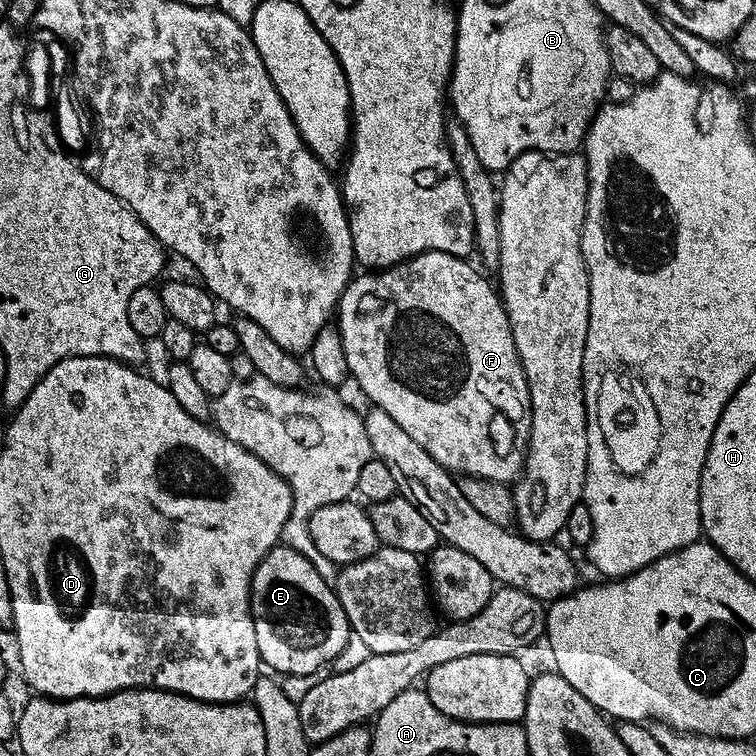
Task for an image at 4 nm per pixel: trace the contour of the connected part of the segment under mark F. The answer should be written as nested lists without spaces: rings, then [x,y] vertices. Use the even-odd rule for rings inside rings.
[[[428,251],[417,253],[411,260],[405,260],[403,263],[397,264],[389,269],[368,272],[364,274],[366,276],[357,275],[345,285],[345,288],[340,295],[338,311],[336,314],[336,325],[340,331],[340,337],[342,338],[343,350],[346,353],[349,375],[353,381],[356,380],[361,390],[372,400],[370,402],[375,407],[386,410],[386,414],[389,414],[390,418],[393,418],[394,422],[402,427],[402,430],[404,430],[414,442],[418,442],[418,444],[422,446],[436,462],[448,471],[461,475],[476,476],[484,480],[493,480],[496,483],[508,484],[519,477],[520,473],[523,471],[524,460],[527,456],[529,434],[532,432],[532,404],[529,402],[529,386],[526,382],[525,372],[522,370],[520,355],[517,354],[516,339],[513,337],[513,331],[510,330],[509,318],[505,312],[503,299],[499,296],[493,283],[491,286],[491,284],[470,263],[472,262],[468,261],[465,257],[446,254],[445,251]]]

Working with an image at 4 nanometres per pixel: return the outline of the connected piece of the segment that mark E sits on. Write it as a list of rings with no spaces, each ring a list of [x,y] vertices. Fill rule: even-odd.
[[[287,546],[271,548],[254,570],[252,621],[260,659],[276,674],[310,674],[319,667],[331,665],[346,646],[350,633],[334,588],[322,580],[306,557]]]

